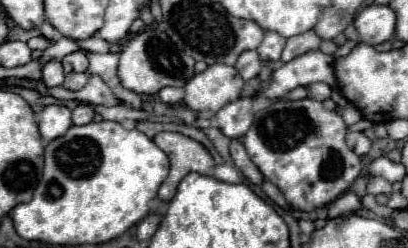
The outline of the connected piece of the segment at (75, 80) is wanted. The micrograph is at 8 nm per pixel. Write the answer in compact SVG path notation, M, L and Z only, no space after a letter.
M71 72L65 76L65 82L63 82L63 88L67 90L81 90L89 80L89 72Z

